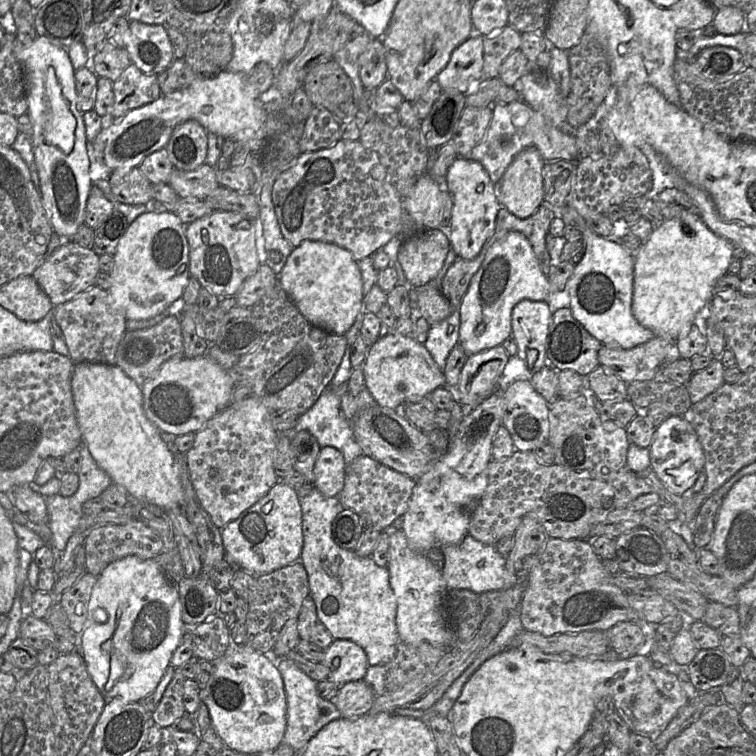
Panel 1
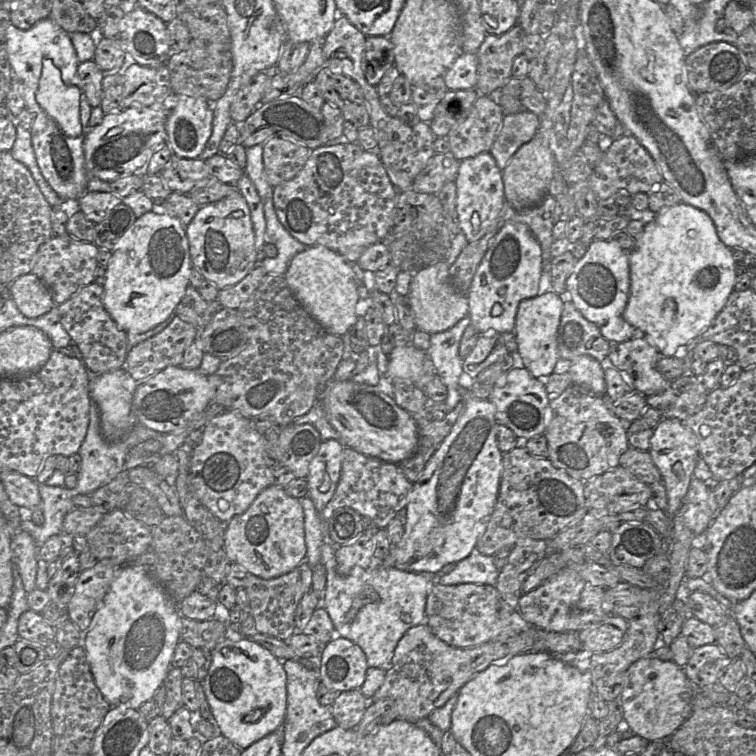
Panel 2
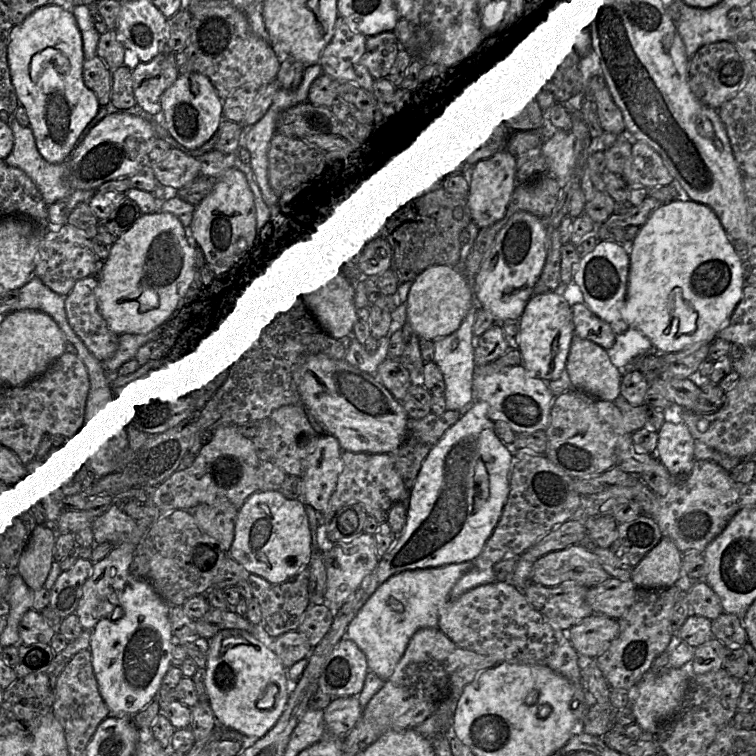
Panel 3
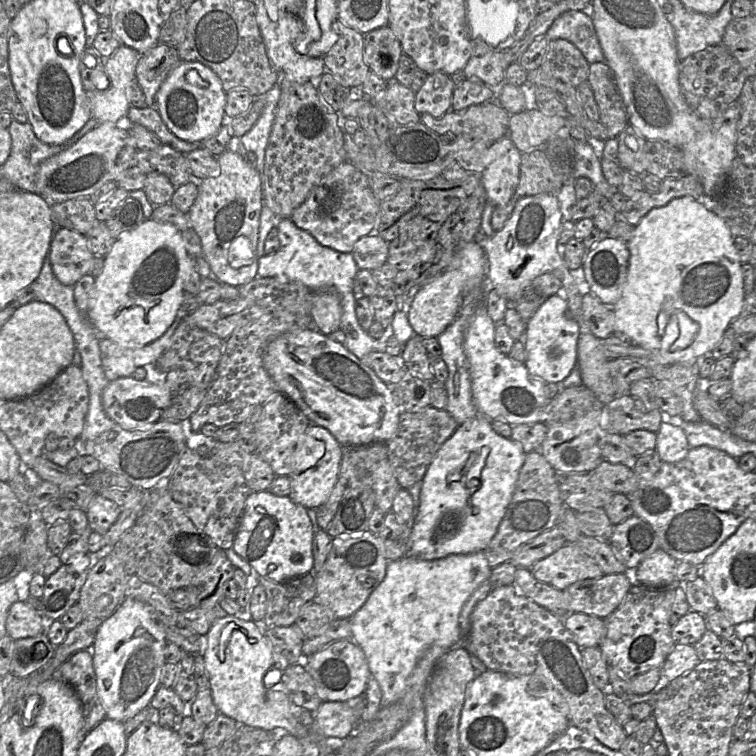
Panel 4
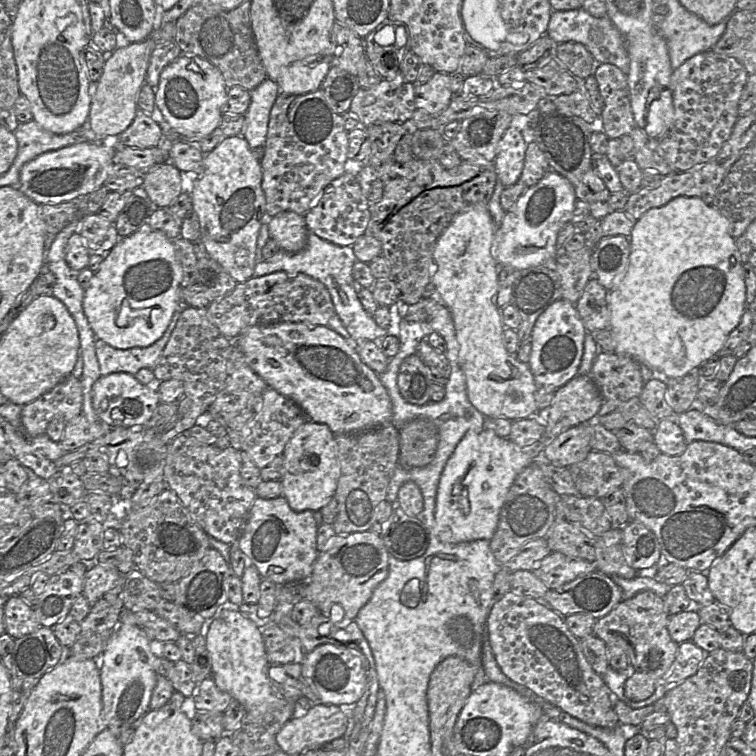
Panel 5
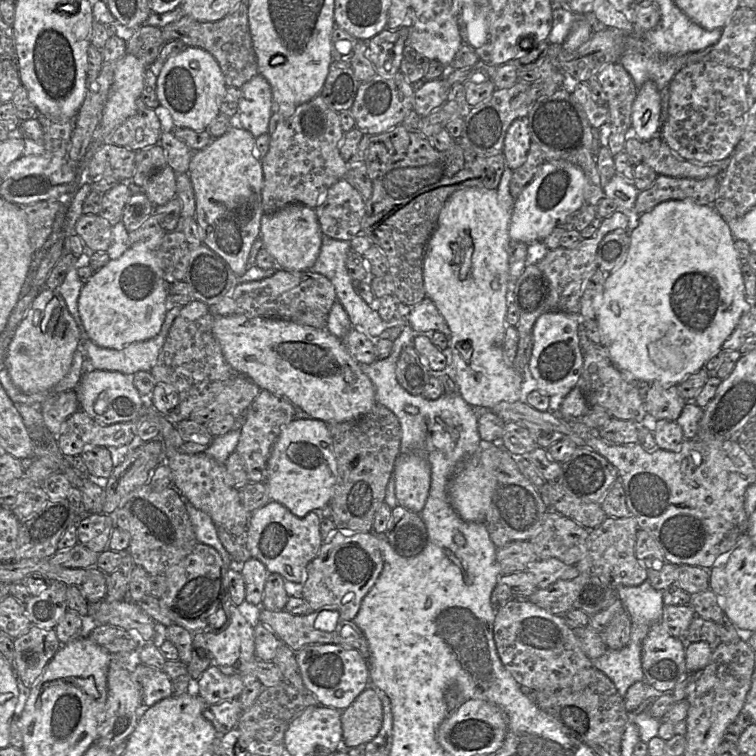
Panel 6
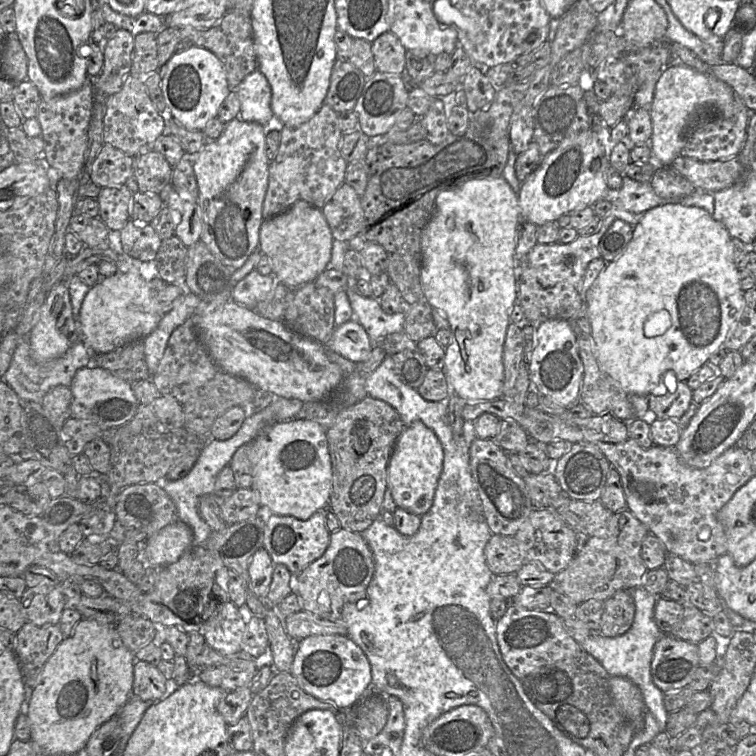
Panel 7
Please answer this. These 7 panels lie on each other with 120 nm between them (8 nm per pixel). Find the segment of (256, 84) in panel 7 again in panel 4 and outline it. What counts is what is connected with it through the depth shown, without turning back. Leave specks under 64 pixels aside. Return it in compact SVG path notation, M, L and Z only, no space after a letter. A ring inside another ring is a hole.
M278 83L275 84L270 90L268 90L262 96L256 96L256 97L262 97L264 99L263 110L256 123L253 125L253 127L247 133L241 136L241 141L245 149L249 152L255 153L256 155L255 168L260 174L262 174L264 169L265 151L271 134L273 122L275 119L275 110L280 98L280 94L281 94L281 89Z

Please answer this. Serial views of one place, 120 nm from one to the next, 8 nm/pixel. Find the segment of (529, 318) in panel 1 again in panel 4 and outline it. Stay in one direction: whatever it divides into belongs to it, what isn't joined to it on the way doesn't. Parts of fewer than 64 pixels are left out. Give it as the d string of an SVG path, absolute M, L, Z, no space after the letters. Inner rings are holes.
M548 297L526 323L524 335L524 365L533 376L545 383L561 383L577 366L579 326L562 298Z

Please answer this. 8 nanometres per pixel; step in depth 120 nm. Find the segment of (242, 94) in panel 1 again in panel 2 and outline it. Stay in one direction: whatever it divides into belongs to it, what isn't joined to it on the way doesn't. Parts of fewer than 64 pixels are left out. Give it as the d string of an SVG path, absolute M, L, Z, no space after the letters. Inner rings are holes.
M132 106L104 114L102 122L90 128L84 138L88 177L107 182L142 171L151 155L167 143L165 124L169 106Z

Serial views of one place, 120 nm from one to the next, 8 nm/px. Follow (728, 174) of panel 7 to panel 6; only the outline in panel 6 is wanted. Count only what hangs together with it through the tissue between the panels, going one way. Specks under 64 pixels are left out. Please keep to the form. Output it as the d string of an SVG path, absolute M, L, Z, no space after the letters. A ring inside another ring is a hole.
M660 136L642 142L641 151L642 163L651 167L657 175L700 180L721 176L726 169L726 162L700 164L686 160L673 151Z

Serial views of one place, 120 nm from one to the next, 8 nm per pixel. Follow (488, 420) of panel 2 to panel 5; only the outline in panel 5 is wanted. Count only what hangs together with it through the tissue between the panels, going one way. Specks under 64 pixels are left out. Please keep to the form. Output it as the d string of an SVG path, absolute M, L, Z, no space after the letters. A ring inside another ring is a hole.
M492 430L467 431L440 476L435 507L435 533L439 540L448 544L490 541L514 480L524 468L541 459L544 448L538 441L520 447Z

